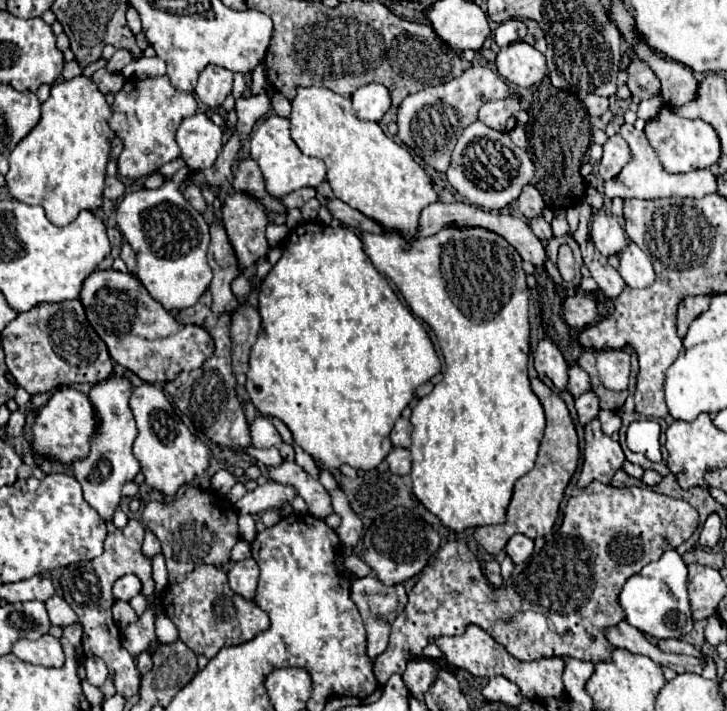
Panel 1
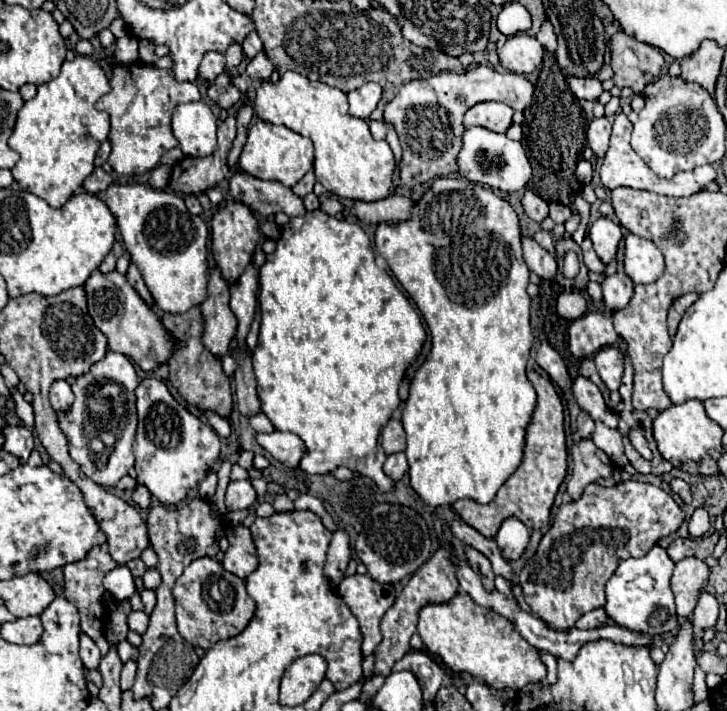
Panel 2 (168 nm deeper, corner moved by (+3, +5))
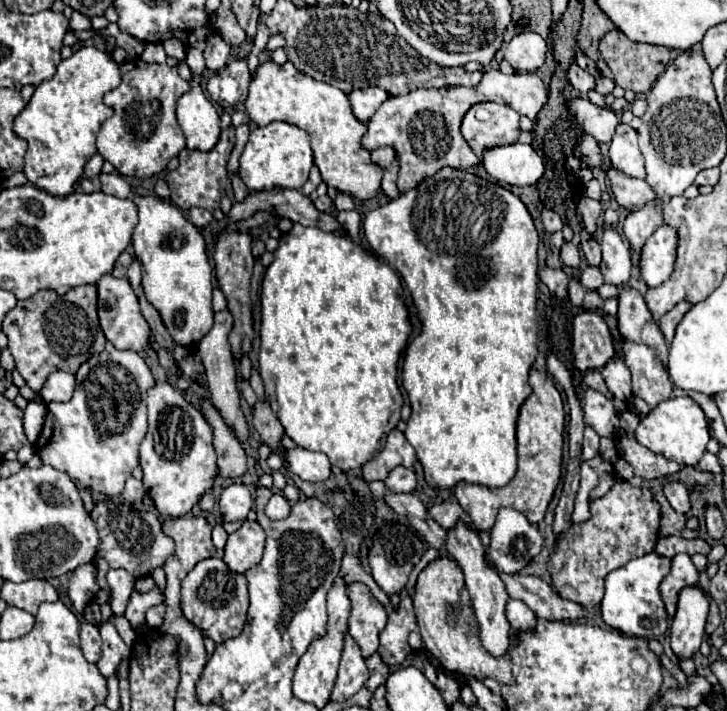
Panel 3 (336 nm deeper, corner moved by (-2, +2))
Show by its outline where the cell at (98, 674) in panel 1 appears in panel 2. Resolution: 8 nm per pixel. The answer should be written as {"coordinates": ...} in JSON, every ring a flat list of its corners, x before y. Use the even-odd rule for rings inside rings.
{"coordinates":[[84,633,80,635,80,657,82,657,82,663,86,669,98,669,100,659,102,659,96,643]]}

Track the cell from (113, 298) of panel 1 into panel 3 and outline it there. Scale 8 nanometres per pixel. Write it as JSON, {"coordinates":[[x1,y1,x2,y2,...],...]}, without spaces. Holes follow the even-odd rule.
{"coordinates":[[105,274,97,282,97,292,99,292,99,322,101,328,107,336,107,340,119,348,119,350,135,350,135,352,145,352,149,346,149,324,145,322,137,296,133,294,133,288,127,278,115,278,111,274]]}

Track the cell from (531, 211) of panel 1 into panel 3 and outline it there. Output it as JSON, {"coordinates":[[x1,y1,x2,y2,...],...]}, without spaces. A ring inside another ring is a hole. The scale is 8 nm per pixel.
{"coordinates":[[543,210,543,214,541,214,541,220,543,220,543,226,545,226,545,230,547,232,559,232,559,230,563,230,563,220,559,218,559,214,555,214,553,210]]}

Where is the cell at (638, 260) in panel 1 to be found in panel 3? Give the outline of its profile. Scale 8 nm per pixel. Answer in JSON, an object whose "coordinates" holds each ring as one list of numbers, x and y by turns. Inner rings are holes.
{"coordinates":[[661,226,645,244,639,270,647,286,659,286,669,280,677,256,677,232,675,228]]}

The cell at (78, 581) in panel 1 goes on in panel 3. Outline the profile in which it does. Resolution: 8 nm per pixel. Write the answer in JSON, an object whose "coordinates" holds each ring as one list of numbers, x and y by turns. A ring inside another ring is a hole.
{"coordinates":[[83,564,79,568,73,570,73,576,69,580,69,598,73,602,73,606,77,608,77,612,83,612,83,606,95,596,95,592,99,592,95,574,93,574,93,566,91,564]]}

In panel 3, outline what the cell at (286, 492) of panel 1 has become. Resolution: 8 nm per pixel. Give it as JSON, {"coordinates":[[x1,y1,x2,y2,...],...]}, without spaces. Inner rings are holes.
{"coordinates":[[239,482,229,484,221,492,221,498,217,502,217,510,219,510,219,516,223,518,223,522,245,520,251,506,253,506,253,500,251,500,249,490,247,490,247,486,243,486]]}

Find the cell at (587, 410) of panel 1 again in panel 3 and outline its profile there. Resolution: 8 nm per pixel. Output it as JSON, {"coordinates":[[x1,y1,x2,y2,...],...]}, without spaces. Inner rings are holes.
{"coordinates":[[587,426,585,428,585,436,583,436,583,452,581,452,581,462,591,460,593,456,599,454,599,434]]}

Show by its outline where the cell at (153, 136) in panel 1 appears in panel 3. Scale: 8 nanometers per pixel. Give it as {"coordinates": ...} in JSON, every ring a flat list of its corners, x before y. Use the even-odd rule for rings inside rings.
{"coordinates":[[139,58,123,62,121,72,121,84,105,94,105,104,111,106,115,114,97,134,97,152,123,176,155,176,185,148,185,136,175,118,175,104,191,86,179,76,177,66,145,64]]}

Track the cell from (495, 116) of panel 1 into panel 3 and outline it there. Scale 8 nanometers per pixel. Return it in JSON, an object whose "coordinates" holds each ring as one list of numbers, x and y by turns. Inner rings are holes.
{"coordinates":[[479,102,469,108,461,122,461,134,481,160,483,148,519,142,519,114,497,102]]}

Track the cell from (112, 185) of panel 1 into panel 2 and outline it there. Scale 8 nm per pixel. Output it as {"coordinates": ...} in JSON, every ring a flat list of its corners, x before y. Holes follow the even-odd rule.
{"coordinates":[[96,167,92,171,92,175,84,181,84,189,90,193,104,193,112,183,114,183,114,179,102,167]]}

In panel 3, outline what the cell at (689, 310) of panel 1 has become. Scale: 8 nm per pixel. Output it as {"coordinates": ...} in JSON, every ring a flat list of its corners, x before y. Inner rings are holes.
{"coordinates":[[679,302,671,312,667,312,667,314,659,320,659,328,661,328,661,332,663,332,665,340,667,340,667,344,673,340,675,328,677,328,677,324,681,322,681,318,685,316,685,312,687,312,689,308,691,308,689,302]]}

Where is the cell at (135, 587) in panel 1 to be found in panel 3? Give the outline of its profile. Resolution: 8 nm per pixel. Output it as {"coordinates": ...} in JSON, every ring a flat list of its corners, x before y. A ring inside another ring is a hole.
{"coordinates":[[109,568,109,572,107,572,105,578,107,578,107,584,113,590,111,608,113,608,113,612,117,616,123,616,125,614,127,598,129,598,129,594,135,588,135,580,133,580,133,576,127,570,111,570,111,568]]}

